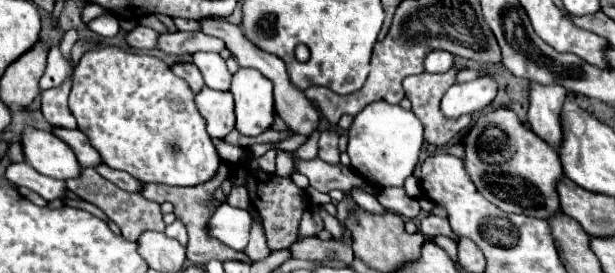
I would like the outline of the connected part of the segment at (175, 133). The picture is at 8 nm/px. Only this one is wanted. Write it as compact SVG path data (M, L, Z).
M98 46L84 54L72 76L70 110L78 122L78 130L90 138L96 150L100 150L104 164L124 170L144 184L198 186L212 180L220 168L222 160L206 132L204 118L196 110L192 90L156 56L134 54L112 46Z

